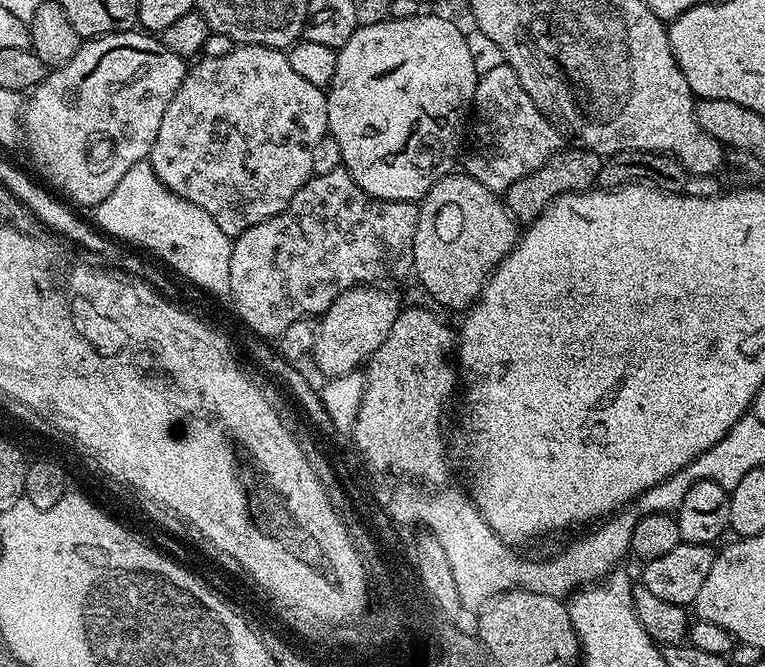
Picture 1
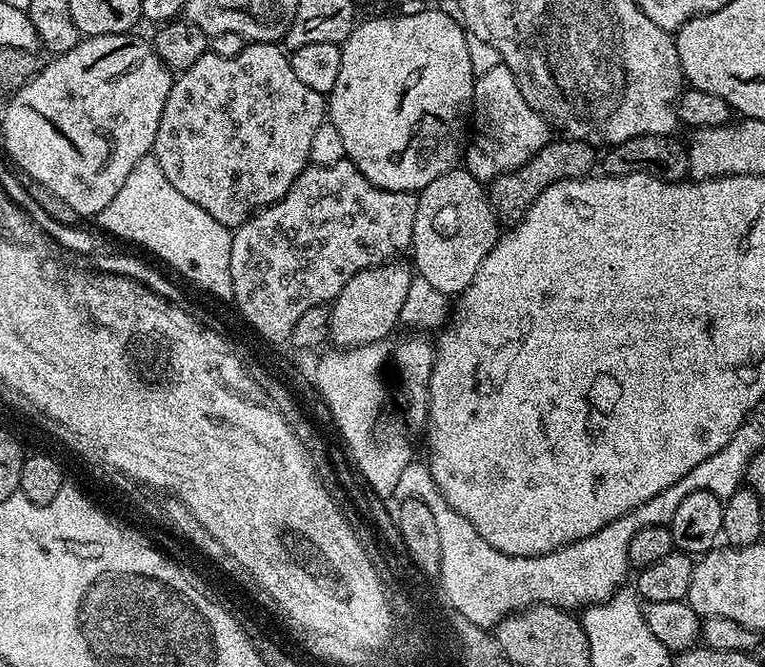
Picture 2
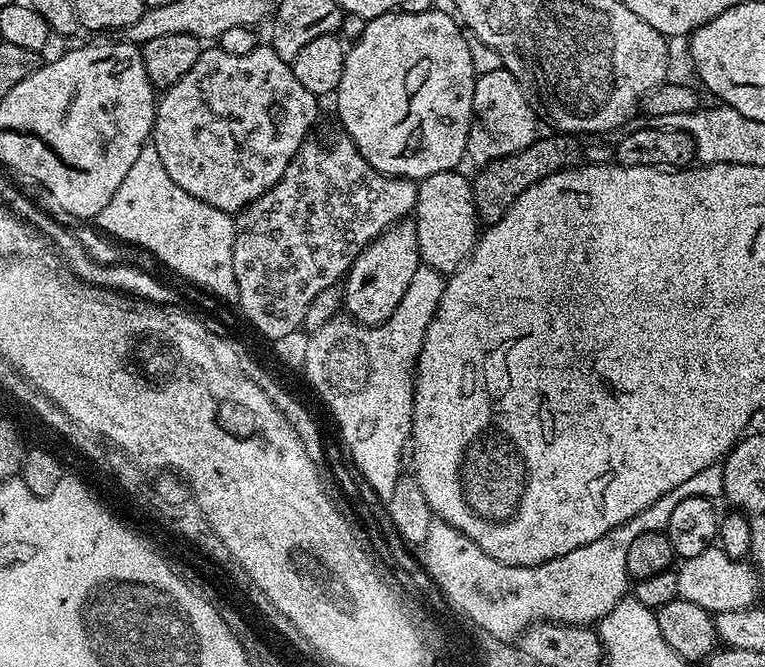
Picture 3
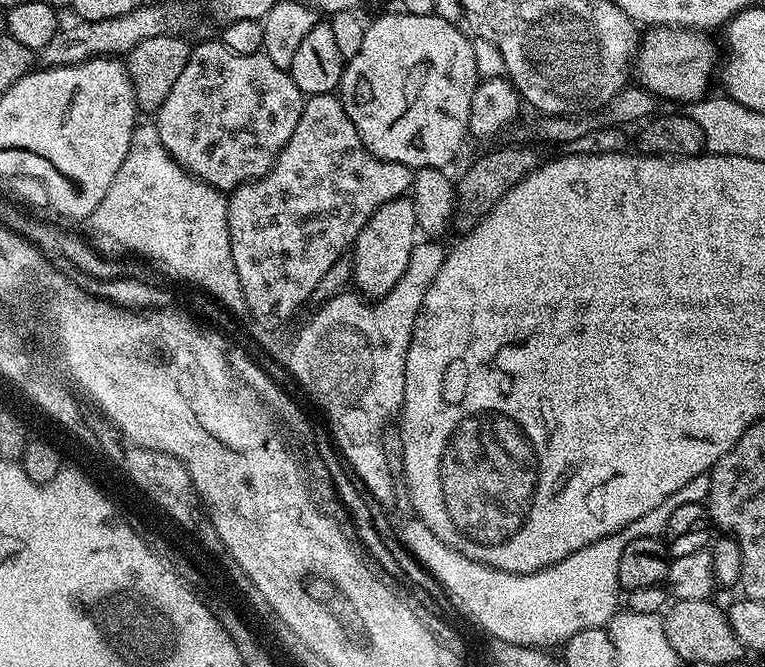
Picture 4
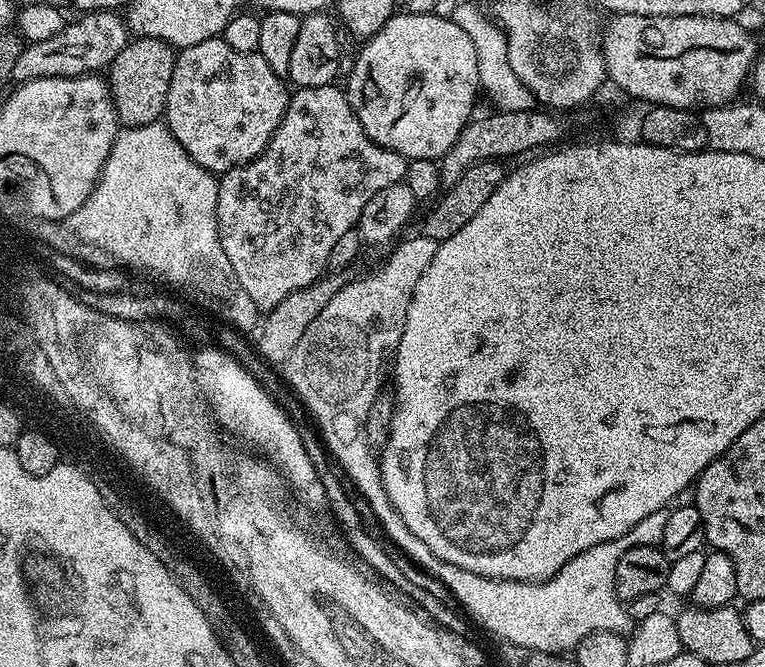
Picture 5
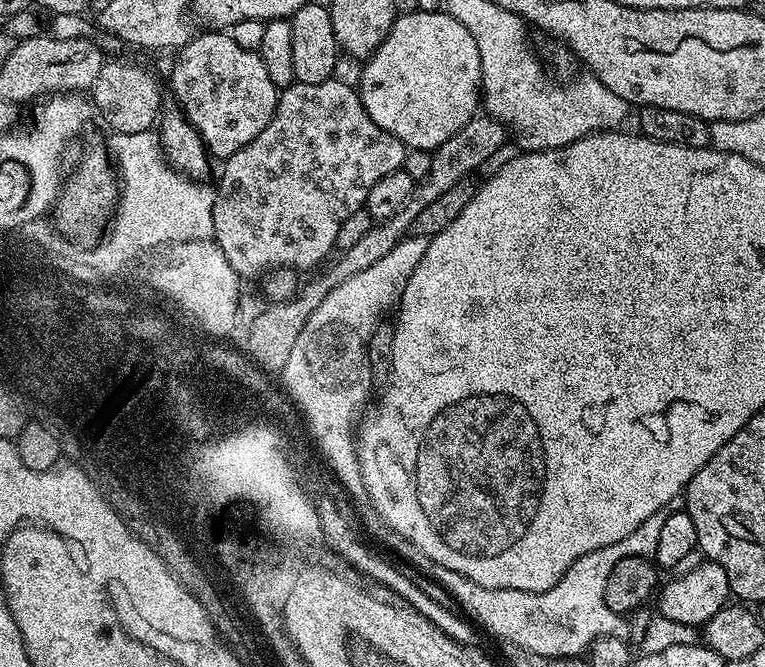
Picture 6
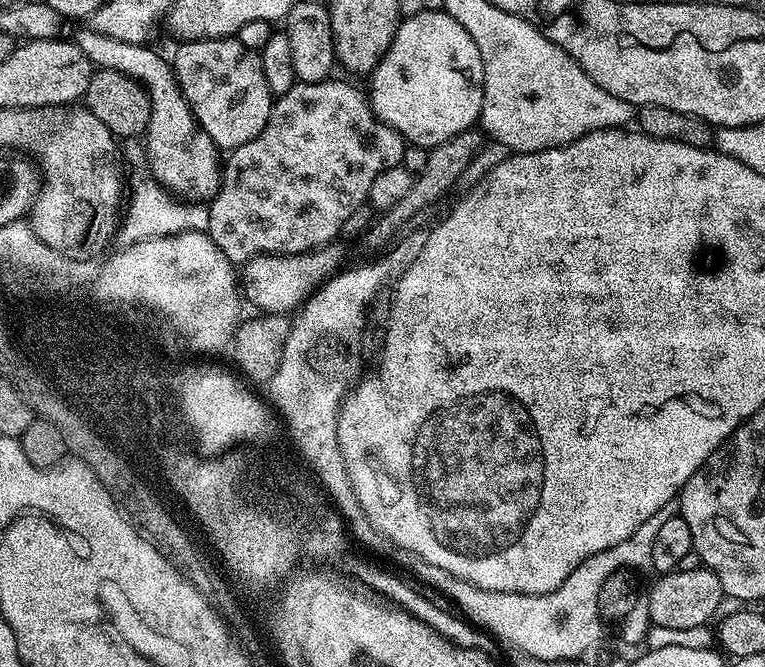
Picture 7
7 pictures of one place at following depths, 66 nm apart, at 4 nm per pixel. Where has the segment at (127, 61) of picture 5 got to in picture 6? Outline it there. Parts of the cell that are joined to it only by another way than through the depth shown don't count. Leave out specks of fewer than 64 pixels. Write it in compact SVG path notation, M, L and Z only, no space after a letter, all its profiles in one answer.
M109 59L98 70L90 89L90 103L112 132L138 134L149 131L157 123L162 111L160 84L144 68L136 64L123 64L120 60Z

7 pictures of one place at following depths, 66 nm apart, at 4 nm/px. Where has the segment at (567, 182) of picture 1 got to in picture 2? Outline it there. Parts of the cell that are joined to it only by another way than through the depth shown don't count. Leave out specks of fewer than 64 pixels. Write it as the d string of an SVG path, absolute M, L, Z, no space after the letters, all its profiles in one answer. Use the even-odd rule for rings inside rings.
M552 138L534 158L530 158L522 166L518 166L512 172L502 174L496 180L487 185L486 191L488 200L492 203L492 208L496 211L497 217L505 225L511 226L520 221L530 208L532 203L554 182L563 180L578 180L582 176L587 176L597 167L598 152L591 144L584 144L581 140L571 138ZM560 139L560 140L556 140ZM505 220L505 221L504 221Z

